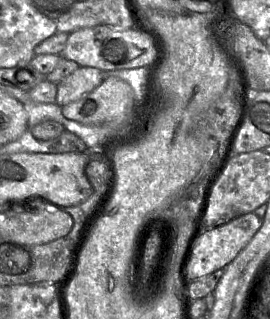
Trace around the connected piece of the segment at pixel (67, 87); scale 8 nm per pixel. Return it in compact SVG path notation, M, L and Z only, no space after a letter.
M78 67L57 85L56 103L63 107L81 99L101 84L102 72L94 67Z

